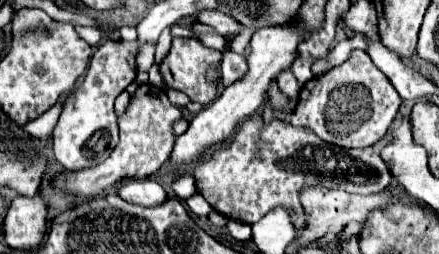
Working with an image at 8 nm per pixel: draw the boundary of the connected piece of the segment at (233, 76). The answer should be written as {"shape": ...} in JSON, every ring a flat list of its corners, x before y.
{"shape":[[226,50,220,62,220,76,222,76,222,86,230,86,242,76,246,76,248,66,244,62,246,58,242,54,236,54,232,50]]}

